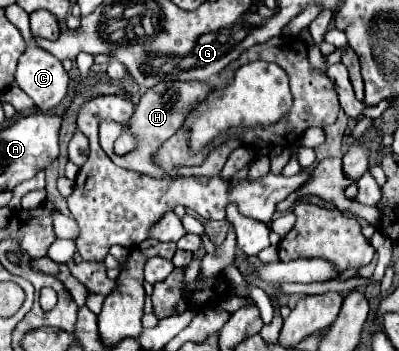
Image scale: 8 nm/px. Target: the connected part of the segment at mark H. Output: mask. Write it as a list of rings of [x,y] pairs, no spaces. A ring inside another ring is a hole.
[[[159,82],[159,86],[153,86],[151,90],[147,90],[141,96],[139,106],[137,106],[137,110],[131,116],[127,126],[123,126],[119,122],[113,122],[113,120],[103,120],[101,122],[99,138],[101,138],[103,150],[121,168],[137,170],[141,174],[147,174],[147,176],[159,178],[159,180],[171,180],[169,174],[160,168],[155,168],[153,154],[173,132],[179,130],[179,122],[183,122],[183,114],[187,114],[187,110],[191,110],[191,106],[195,106],[195,102],[199,102],[199,98],[203,98],[203,94],[207,94],[207,90],[211,90],[211,88],[205,82]],[[123,128],[127,128],[135,136],[135,150],[123,154],[123,156],[117,156],[115,150],[113,150],[113,144],[123,134]]]

